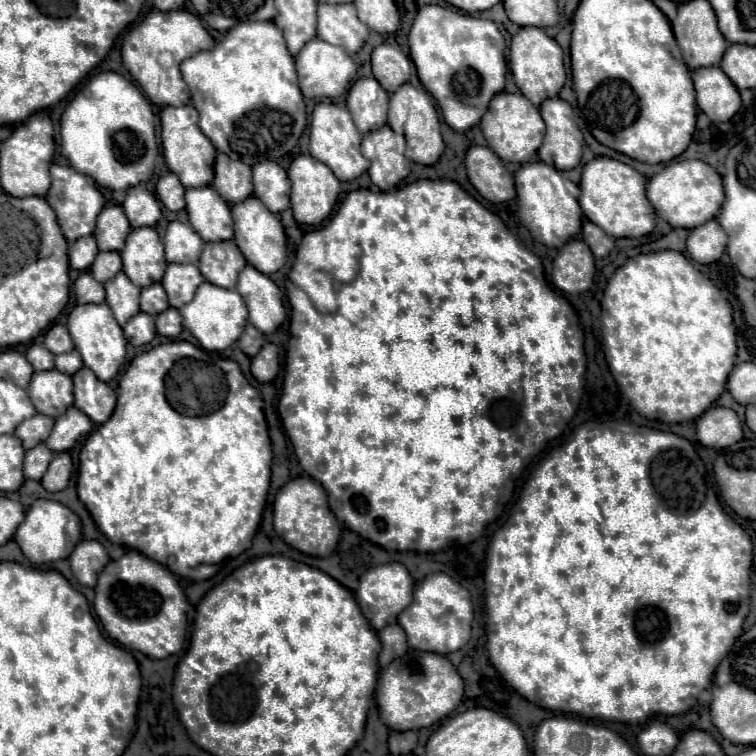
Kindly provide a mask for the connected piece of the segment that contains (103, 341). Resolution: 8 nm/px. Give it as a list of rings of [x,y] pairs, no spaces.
[[[106,302],[76,306],[72,314],[68,316],[68,330],[76,344],[76,350],[80,352],[84,360],[84,366],[90,368],[98,376],[98,380],[110,382],[118,374],[120,366],[124,364],[124,356],[126,356],[126,338],[124,338],[122,328],[114,320],[110,306]]]

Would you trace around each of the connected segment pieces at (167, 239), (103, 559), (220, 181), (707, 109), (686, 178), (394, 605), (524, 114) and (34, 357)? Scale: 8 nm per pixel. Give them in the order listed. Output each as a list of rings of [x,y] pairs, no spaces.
[[[174,220],[168,224],[164,236],[164,248],[166,248],[166,262],[198,264],[204,240],[198,236],[198,232],[194,232],[194,228],[190,228],[190,224]]]
[[[82,540],[82,544],[78,544],[78,548],[74,548],[74,552],[70,554],[72,574],[80,584],[94,588],[96,578],[102,572],[102,568],[108,564],[108,560],[110,558],[100,542]]]
[[[216,154],[216,166],[214,166],[214,182],[212,186],[220,192],[220,196],[228,204],[236,204],[246,200],[252,194],[252,168],[248,164],[242,164],[240,160],[230,160],[226,154]]]
[[[698,68],[692,72],[698,108],[714,122],[728,122],[740,110],[740,94],[732,80],[718,68]]]
[[[676,160],[668,164],[660,174],[650,178],[646,188],[648,200],[652,202],[655,213],[666,220],[672,228],[696,228],[706,220],[716,218],[722,202],[724,202],[724,188],[722,178],[704,162],[700,160]]]
[[[390,562],[390,564],[382,564],[382,566],[368,570],[360,578],[360,588],[356,590],[356,600],[358,600],[358,606],[362,600],[362,614],[368,618],[372,628],[382,630],[386,624],[396,624],[398,612],[402,612],[402,608],[406,608],[406,604],[410,604],[412,592],[414,592],[414,580],[408,574],[406,566],[402,566],[400,562]]]
[[[500,92],[498,96],[494,96],[488,112],[480,122],[480,128],[484,132],[488,146],[504,162],[510,162],[510,164],[532,160],[544,140],[544,130],[546,130],[538,108],[530,104],[530,100],[526,100],[522,94],[506,94],[506,92]]]
[[[34,344],[26,350],[26,358],[30,360],[30,364],[34,366],[36,372],[42,372],[42,370],[52,370],[54,368],[54,358],[56,356],[50,350],[46,350],[44,346]]]

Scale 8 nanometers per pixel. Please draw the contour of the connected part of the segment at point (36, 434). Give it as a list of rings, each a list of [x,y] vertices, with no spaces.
[[[36,414],[36,416],[28,418],[28,420],[24,420],[24,422],[16,428],[16,436],[24,442],[24,448],[28,450],[28,448],[34,448],[36,444],[44,442],[46,436],[50,436],[52,426],[54,426],[54,418]]]

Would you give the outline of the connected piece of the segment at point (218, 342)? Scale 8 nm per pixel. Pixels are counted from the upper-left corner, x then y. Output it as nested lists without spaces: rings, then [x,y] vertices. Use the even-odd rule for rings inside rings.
[[[202,282],[198,286],[194,300],[184,304],[180,308],[180,314],[182,314],[184,328],[190,330],[192,336],[200,342],[200,346],[210,352],[220,352],[220,350],[226,350],[228,346],[232,346],[240,338],[240,334],[246,326],[246,318],[248,318],[246,304],[244,304],[242,296],[238,296],[236,290],[226,290],[226,288],[214,286],[210,282]]]

